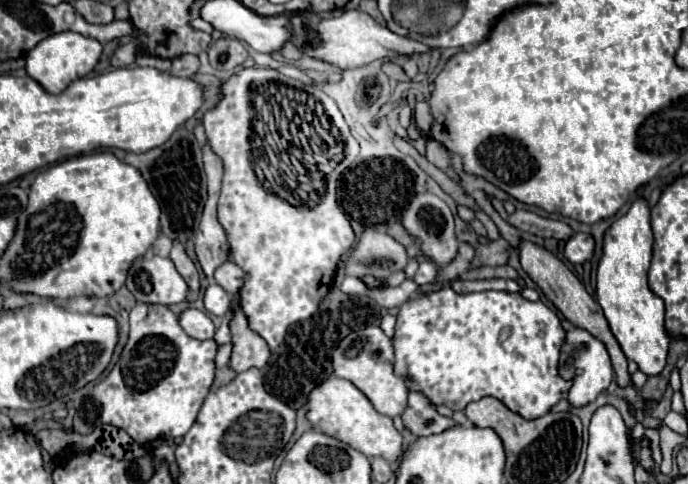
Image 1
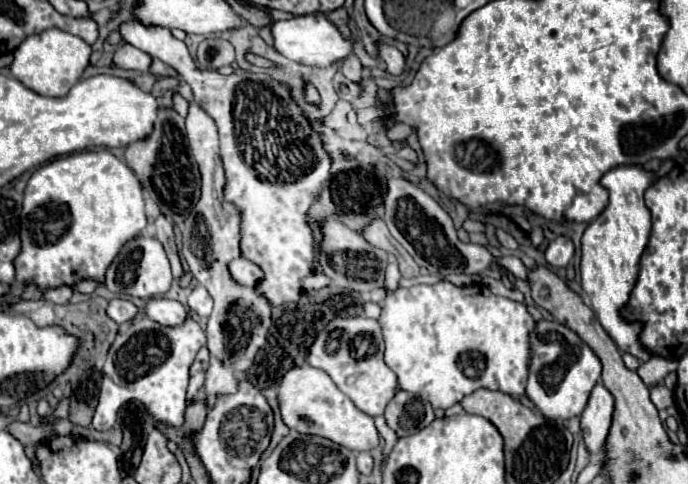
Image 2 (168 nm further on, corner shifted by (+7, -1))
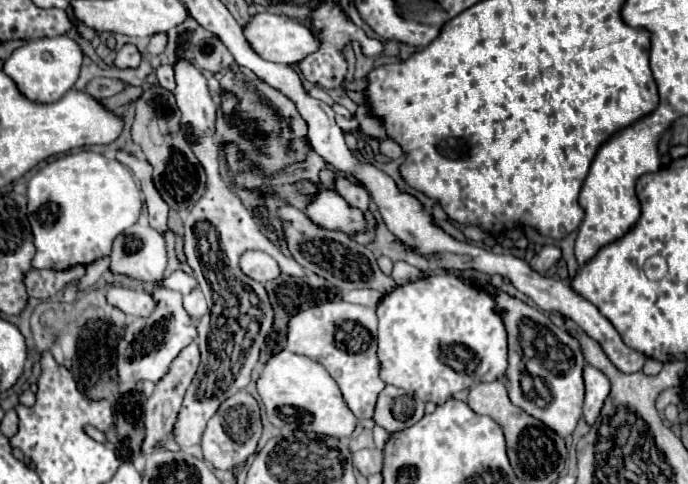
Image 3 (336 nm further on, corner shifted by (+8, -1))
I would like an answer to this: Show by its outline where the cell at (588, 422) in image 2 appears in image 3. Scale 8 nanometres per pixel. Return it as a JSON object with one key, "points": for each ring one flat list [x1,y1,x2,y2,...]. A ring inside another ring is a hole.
{"points":[[585,364,583,368,583,382,585,382,585,406,583,406,583,416,587,424,593,424,595,418,601,412,601,406,609,394,609,380,603,372,597,368]]}

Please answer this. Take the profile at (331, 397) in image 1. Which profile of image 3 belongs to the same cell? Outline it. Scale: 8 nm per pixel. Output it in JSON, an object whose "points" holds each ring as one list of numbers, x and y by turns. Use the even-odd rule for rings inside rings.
{"points":[[289,350,273,354,263,364,261,376,257,378,257,392,263,400,269,422,279,430,287,428,345,438,353,432,357,424,357,418,345,406,341,390,337,382,333,382,333,378,329,376,329,372,311,358,293,354]]}

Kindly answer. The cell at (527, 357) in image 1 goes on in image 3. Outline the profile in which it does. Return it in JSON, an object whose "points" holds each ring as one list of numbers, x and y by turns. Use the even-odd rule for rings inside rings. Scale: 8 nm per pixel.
{"points":[[427,276,417,282,397,286,379,300,377,316,379,376,385,384,405,388,427,402,441,404,455,392,469,388,473,382,491,382,505,376,507,334,501,318,493,312,493,296,477,286,465,284,457,276],[443,350,451,350,445,360,441,360]]}

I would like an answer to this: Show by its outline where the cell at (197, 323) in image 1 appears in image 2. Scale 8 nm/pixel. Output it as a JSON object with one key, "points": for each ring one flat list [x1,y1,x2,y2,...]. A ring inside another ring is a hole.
{"points":[[152,298,146,304,146,314,164,326,180,326,188,320,188,308,176,300]]}

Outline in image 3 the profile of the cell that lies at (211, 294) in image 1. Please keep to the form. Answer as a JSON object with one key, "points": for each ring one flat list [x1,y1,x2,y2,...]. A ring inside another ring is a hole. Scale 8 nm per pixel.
{"points":[[193,290,191,294,187,294,187,296,183,298,183,306,185,306,187,314,189,314,193,320,197,320,197,318,201,318,203,314,209,312,207,302,205,302,201,290]]}

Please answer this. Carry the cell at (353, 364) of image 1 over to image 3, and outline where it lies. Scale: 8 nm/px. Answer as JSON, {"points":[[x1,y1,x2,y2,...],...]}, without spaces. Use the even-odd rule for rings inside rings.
{"points":[[343,300,325,302,293,314,287,320,285,336,285,348,289,352,309,356,329,372,329,376,339,384,345,404,359,420,373,416,377,396,385,388,385,382,377,374,377,314,373,308]]}

